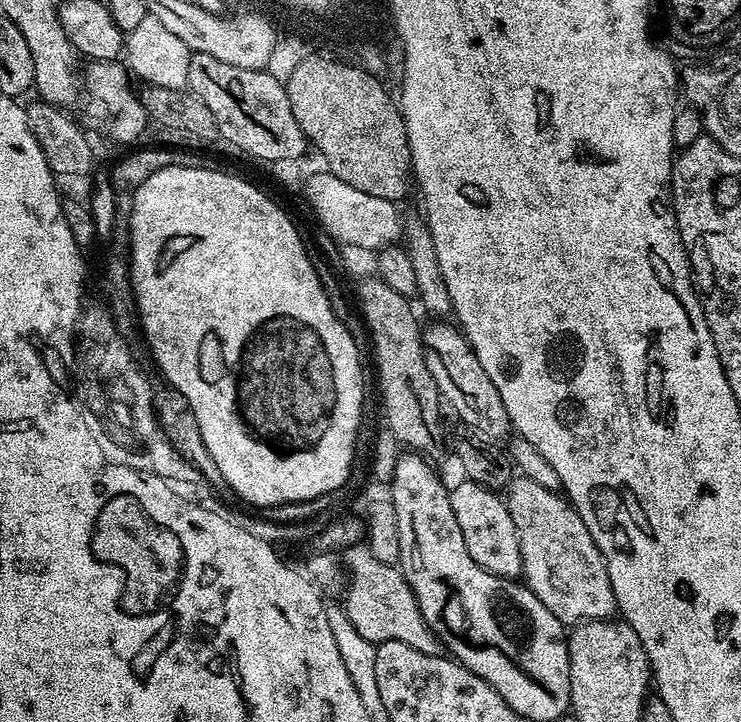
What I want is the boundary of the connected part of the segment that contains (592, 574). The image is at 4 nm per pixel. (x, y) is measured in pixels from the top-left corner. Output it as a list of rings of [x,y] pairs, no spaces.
[[[517,475],[506,488],[506,503],[522,550],[523,583],[566,626],[585,620],[606,620],[617,611],[606,562],[586,530],[586,522],[559,491],[546,489],[524,475]]]

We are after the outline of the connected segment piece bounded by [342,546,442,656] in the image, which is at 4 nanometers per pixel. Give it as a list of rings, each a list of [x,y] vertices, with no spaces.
[[[355,546],[343,553],[343,567],[354,570],[354,576],[346,576],[346,586],[342,607],[346,618],[354,624],[354,630],[362,634],[372,644],[378,645],[387,640],[406,642],[406,646],[414,646],[414,650],[422,650],[422,654],[441,655],[440,639],[426,626],[422,614],[418,610],[418,602],[405,582],[399,567],[378,562],[374,554],[370,554],[367,546]]]

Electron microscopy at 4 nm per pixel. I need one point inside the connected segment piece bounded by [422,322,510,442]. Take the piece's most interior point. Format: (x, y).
(462, 383)

